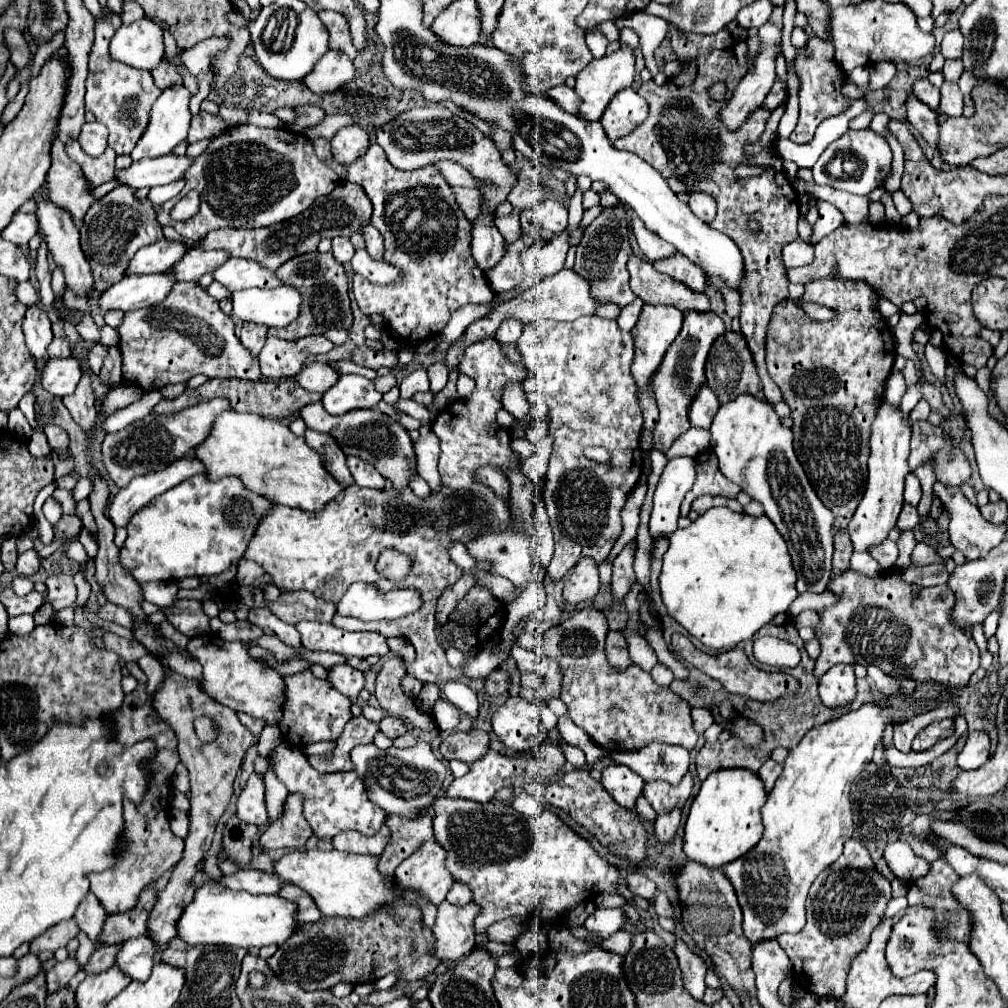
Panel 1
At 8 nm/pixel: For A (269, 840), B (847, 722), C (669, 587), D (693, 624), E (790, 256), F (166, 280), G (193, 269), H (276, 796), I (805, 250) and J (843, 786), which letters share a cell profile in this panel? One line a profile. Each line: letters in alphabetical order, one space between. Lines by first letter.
A
B J
C D
E I
F
G
H

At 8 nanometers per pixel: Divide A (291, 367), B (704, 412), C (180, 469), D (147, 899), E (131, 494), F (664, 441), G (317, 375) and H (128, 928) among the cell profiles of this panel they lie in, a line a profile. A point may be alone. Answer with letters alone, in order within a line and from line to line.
A
B
C E
D H
F
G

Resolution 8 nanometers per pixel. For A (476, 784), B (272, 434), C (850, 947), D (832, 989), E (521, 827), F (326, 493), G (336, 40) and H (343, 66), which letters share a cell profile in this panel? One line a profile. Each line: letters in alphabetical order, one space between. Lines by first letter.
A
B F
C D
E
G
H

